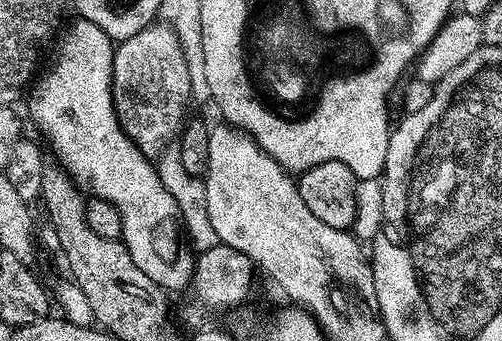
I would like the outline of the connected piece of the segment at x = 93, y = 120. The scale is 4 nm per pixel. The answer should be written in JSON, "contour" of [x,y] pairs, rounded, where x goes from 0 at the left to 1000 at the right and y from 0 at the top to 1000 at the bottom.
{"contour":[[[153,53],[149,65],[135,82],[125,82],[127,106],[124,91],[118,106],[120,141],[112,150],[104,199],[62,246],[60,276],[54,282],[56,326],[64,334],[66,355],[80,370],[82,390],[96,405],[106,449],[120,463],[114,466],[118,487],[133,501],[161,563],[203,589],[219,589],[219,601],[235,613],[243,636],[243,710],[259,754],[267,754],[267,777],[275,777],[275,789],[283,789],[283,801],[291,801],[299,824],[349,859],[357,842],[373,845],[380,833],[386,774],[384,739],[363,698],[363,657],[355,639],[359,616],[347,578],[339,578],[339,566],[323,543],[313,481],[281,449],[271,434],[271,416],[239,372],[223,293],[227,117],[203,97],[203,85],[187,73],[187,62]]]}

